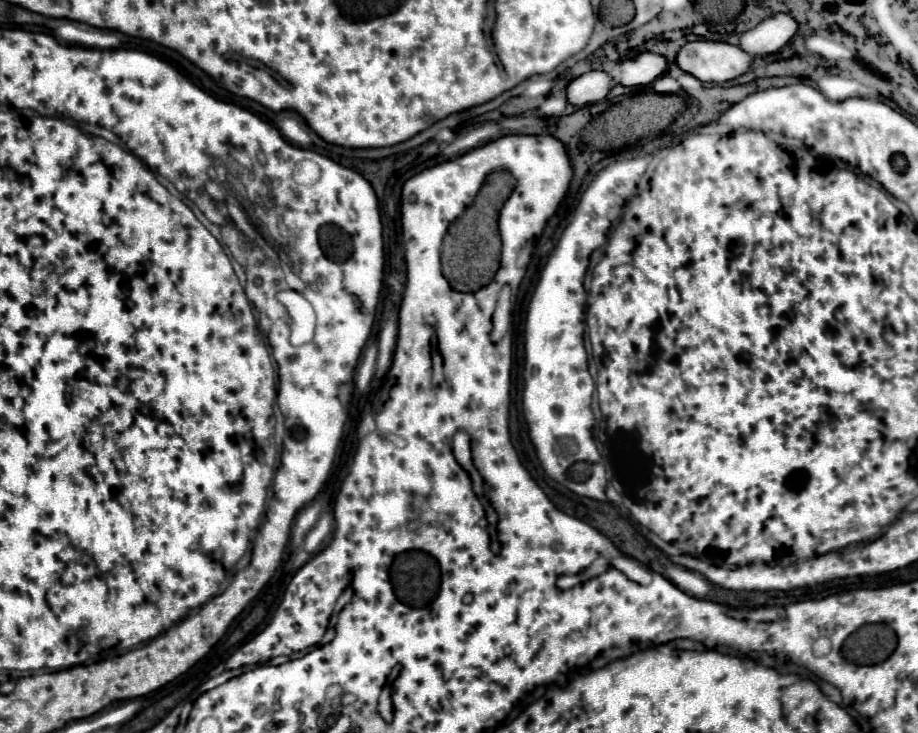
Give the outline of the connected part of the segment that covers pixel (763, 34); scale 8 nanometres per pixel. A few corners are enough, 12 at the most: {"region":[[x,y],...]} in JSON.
{"region":[[778,13],[742,33],[750,57],[778,53],[798,31]]}

